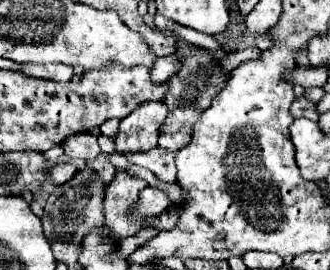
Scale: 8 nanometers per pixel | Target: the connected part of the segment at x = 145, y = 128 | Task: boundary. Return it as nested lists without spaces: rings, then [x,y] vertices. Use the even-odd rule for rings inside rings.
[[[143,102],[137,106],[137,110],[121,120],[115,150],[119,154],[135,154],[155,148],[165,116],[167,106],[163,102]]]

